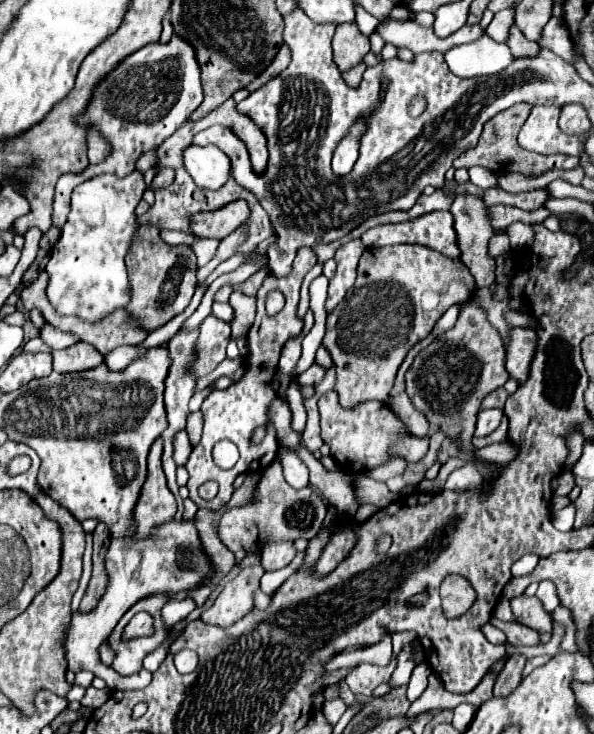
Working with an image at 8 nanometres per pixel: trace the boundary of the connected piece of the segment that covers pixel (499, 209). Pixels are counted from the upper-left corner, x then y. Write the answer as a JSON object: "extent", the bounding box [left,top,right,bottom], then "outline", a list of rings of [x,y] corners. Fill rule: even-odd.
{"extent":[488,205,552,230],"outline":[[[494,205],[488,208],[491,226],[495,229],[506,230],[506,227],[514,221],[536,221],[542,223],[546,217],[550,217],[552,213],[547,208],[536,209],[536,211],[522,211],[516,207],[508,207],[508,205]]]}

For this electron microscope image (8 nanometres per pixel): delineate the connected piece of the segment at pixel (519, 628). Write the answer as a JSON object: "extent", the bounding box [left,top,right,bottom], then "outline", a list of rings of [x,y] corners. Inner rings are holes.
{"extent":[490,619,540,645],"outline":[[[492,619],[490,623],[494,623],[494,627],[504,631],[508,635],[508,643],[512,643],[512,645],[538,645],[540,643],[538,631],[534,631],[530,627],[524,627],[520,623],[504,623],[504,621],[496,623],[496,619]]]}

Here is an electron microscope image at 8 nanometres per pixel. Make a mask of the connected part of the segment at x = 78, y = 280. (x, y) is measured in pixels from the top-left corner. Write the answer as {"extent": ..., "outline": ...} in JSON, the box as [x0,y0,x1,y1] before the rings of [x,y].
{"extent":[46,171,146,323],"outline":[[[132,171],[126,177],[116,175],[98,175],[82,185],[78,185],[72,191],[72,209],[68,213],[68,221],[62,227],[62,235],[58,243],[52,247],[50,261],[46,265],[46,271],[50,273],[48,283],[48,299],[60,311],[62,315],[76,315],[80,319],[86,319],[90,323],[106,317],[114,309],[122,309],[130,299],[130,283],[128,283],[128,271],[124,257],[130,249],[132,235],[136,231],[136,217],[134,209],[138,201],[142,199],[142,193],[146,191],[146,183],[140,171]]]}

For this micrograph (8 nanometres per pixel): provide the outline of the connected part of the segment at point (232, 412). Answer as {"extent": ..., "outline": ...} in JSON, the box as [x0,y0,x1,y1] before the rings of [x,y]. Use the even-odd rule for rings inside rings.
{"extent":[186,247,316,511],"outline":[[[302,247],[298,249],[298,255],[294,259],[294,267],[290,271],[290,275],[286,277],[276,277],[272,271],[268,271],[262,287],[258,289],[256,293],[256,319],[254,319],[254,325],[250,327],[248,331],[248,357],[246,361],[250,361],[246,365],[246,373],[240,381],[236,381],[234,385],[230,385],[228,389],[224,391],[212,391],[204,403],[202,403],[202,413],[204,413],[204,433],[202,433],[202,439],[200,443],[194,447],[188,463],[186,463],[186,469],[190,473],[190,481],[188,481],[188,491],[190,491],[190,499],[198,505],[198,507],[206,507],[210,511],[218,511],[220,507],[224,507],[230,497],[232,497],[232,491],[234,491],[234,477],[238,477],[240,473],[244,471],[250,471],[250,469],[256,469],[256,463],[268,453],[268,465],[272,463],[276,451],[278,451],[278,441],[276,441],[276,431],[272,425],[268,425],[268,405],[272,399],[276,399],[276,393],[274,393],[274,375],[276,375],[276,367],[278,367],[278,357],[280,357],[280,349],[282,345],[290,339],[290,335],[298,335],[302,333],[302,327],[304,323],[296,317],[296,307],[298,307],[298,293],[300,293],[300,285],[302,285],[304,275],[308,273],[312,267],[316,264],[316,255],[312,253],[312,249],[308,247]],[[272,289],[280,289],[286,297],[286,305],[284,309],[274,315],[274,317],[268,317],[266,315],[266,309],[264,309],[264,301],[266,301],[266,295],[272,291]],[[264,425],[266,427],[266,437],[260,441],[260,443],[252,443],[252,435],[254,435],[254,429]],[[222,440],[232,441],[238,449],[240,449],[240,461],[238,465],[234,465],[230,471],[224,471],[220,469],[212,457],[212,450],[214,445],[218,441]],[[206,481],[216,481],[218,483],[218,495],[212,499],[212,501],[204,501],[200,495],[198,495],[198,487]]]}

